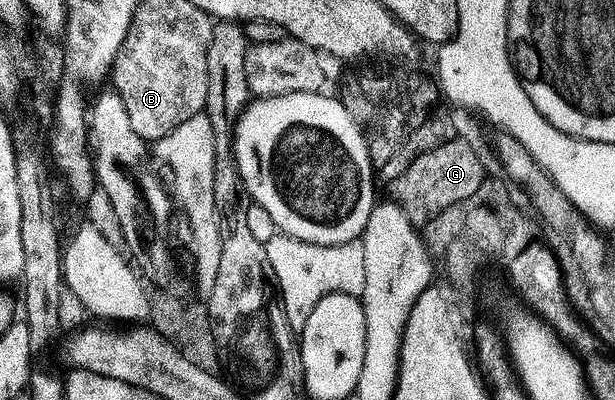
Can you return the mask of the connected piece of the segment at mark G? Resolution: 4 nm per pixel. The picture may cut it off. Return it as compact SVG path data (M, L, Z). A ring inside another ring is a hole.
M462 139L446 140L433 147L433 150L422 152L412 158L411 164L395 183L397 189L396 204L411 219L418 231L424 230L431 219L435 219L450 203L466 201L475 196L479 187L487 180L487 166L480 155L472 150L468 142Z

